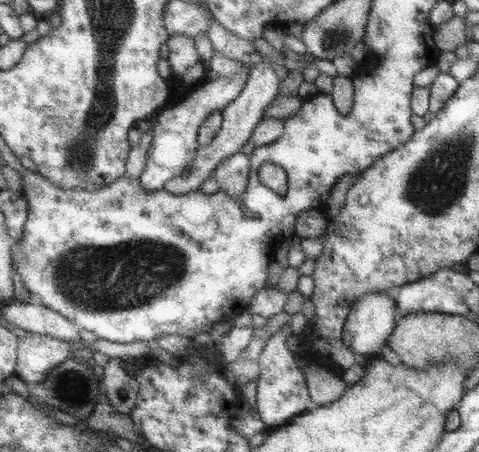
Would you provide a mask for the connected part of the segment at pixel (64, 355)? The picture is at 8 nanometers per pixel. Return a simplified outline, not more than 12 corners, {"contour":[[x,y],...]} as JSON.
{"contour":[[27,332],[16,376],[41,383],[69,359],[71,342]]}

